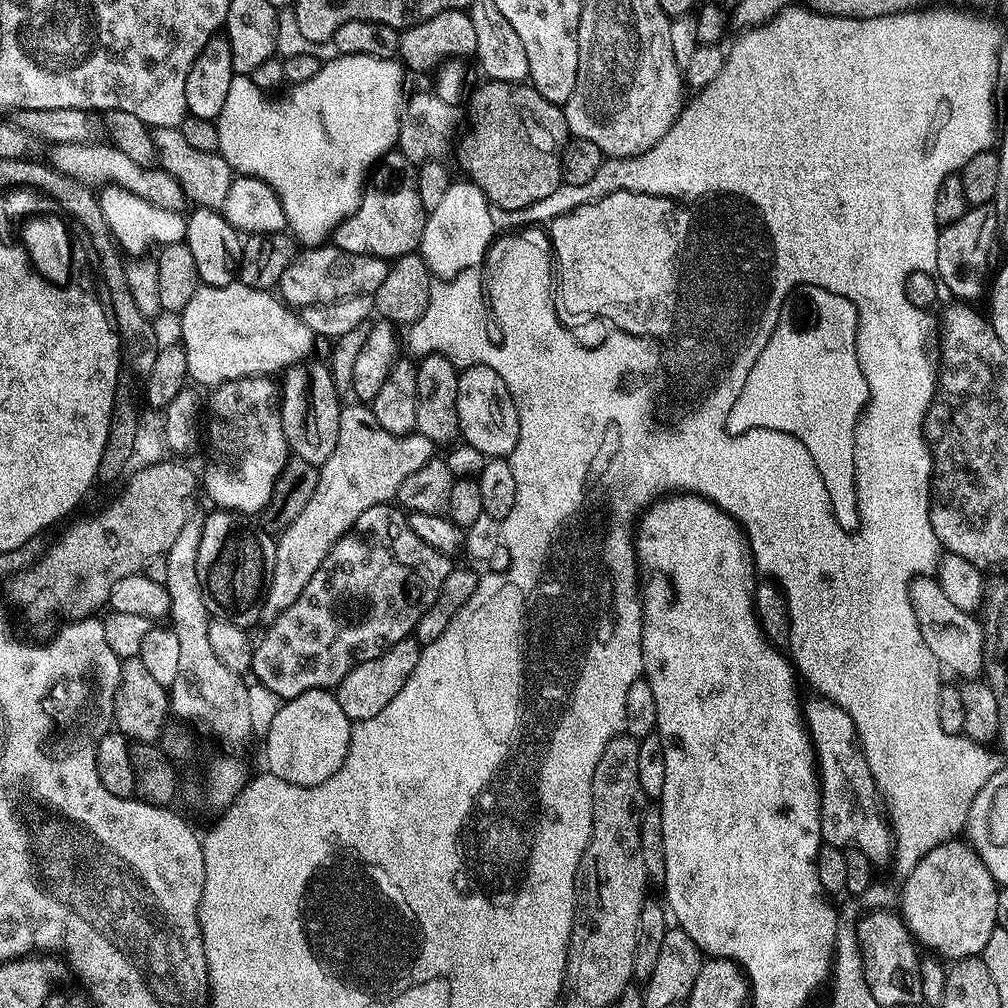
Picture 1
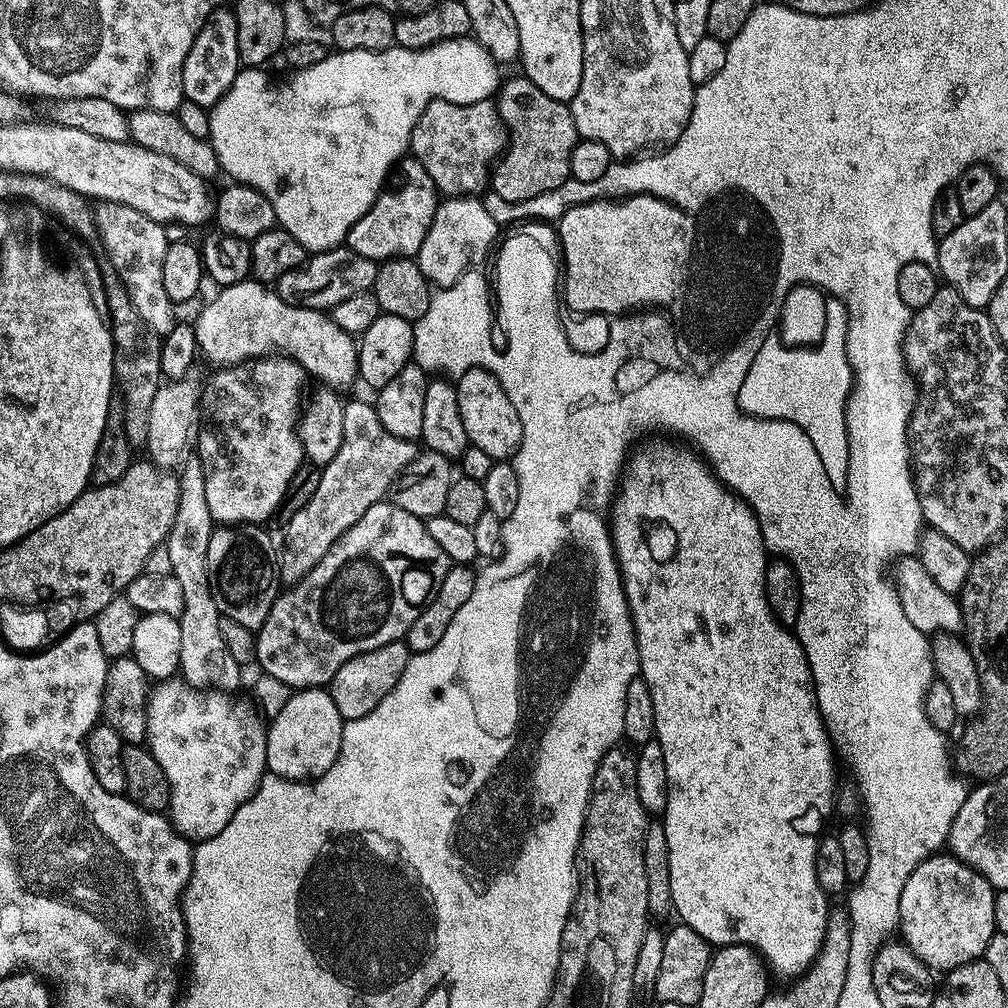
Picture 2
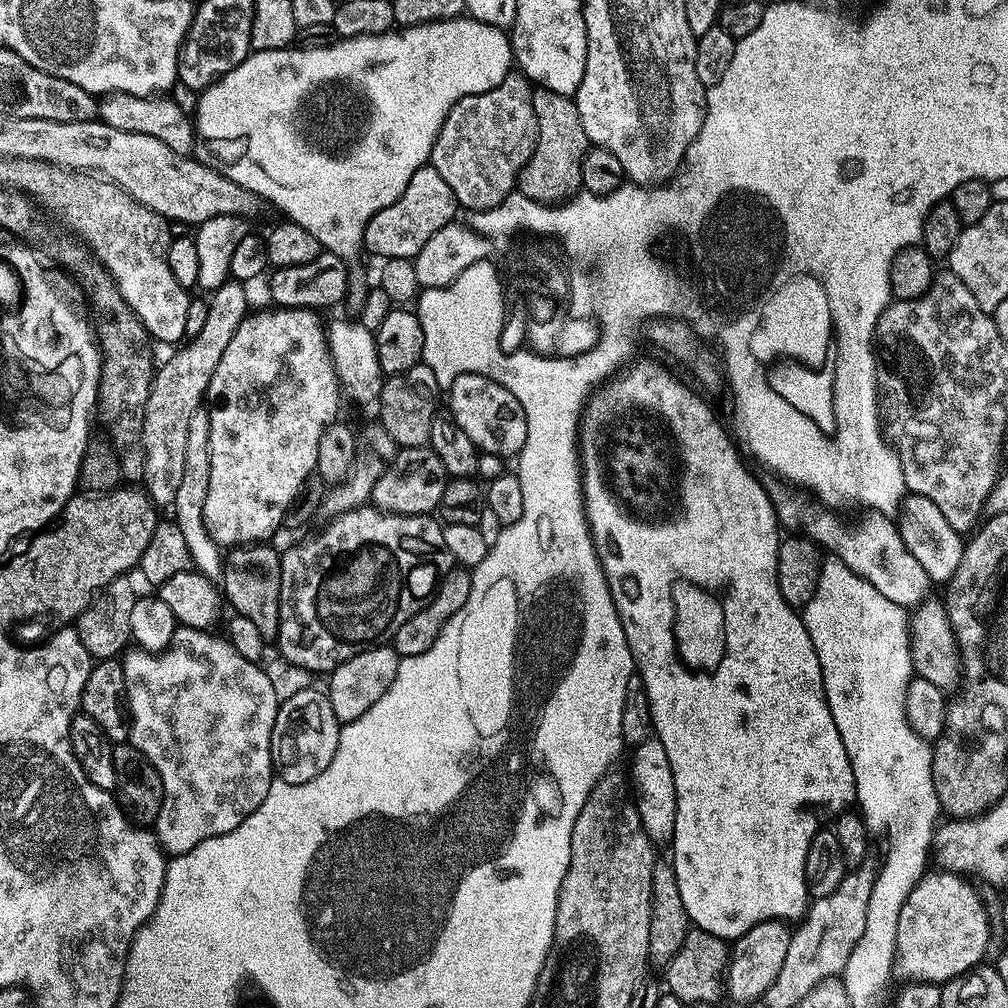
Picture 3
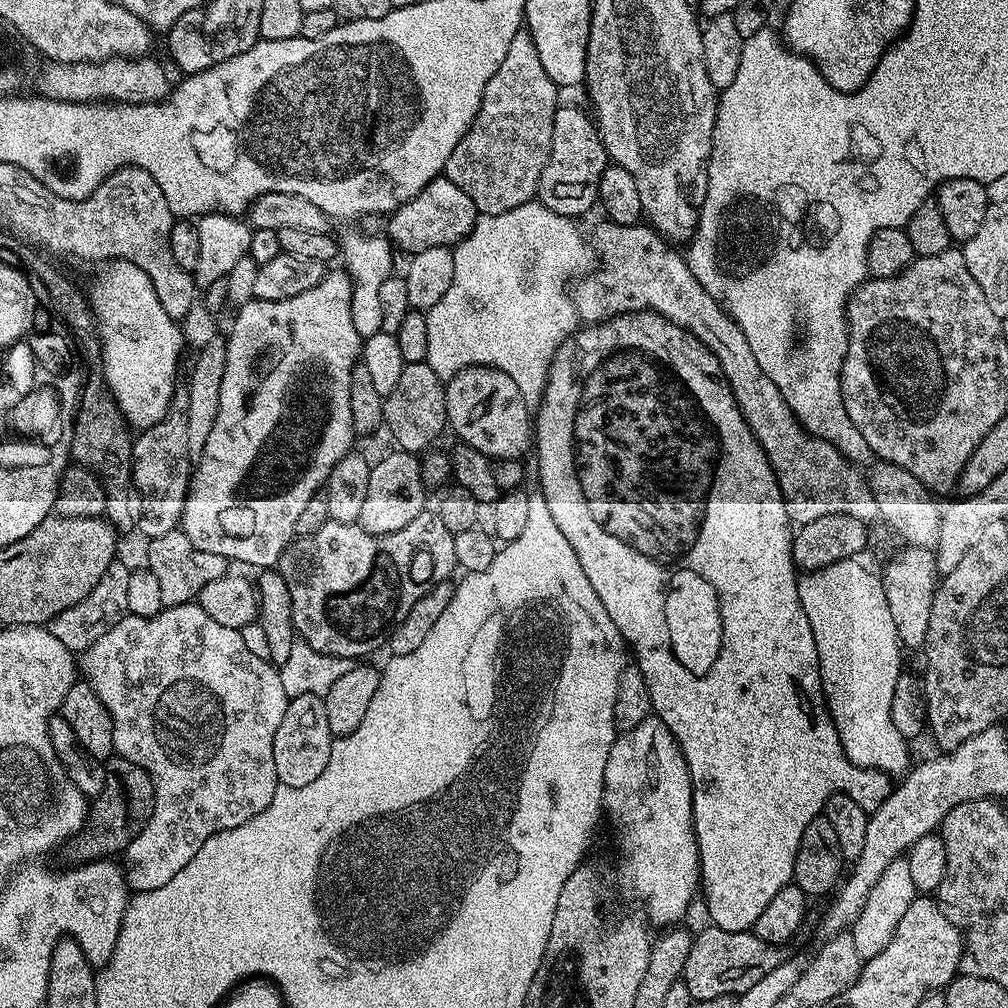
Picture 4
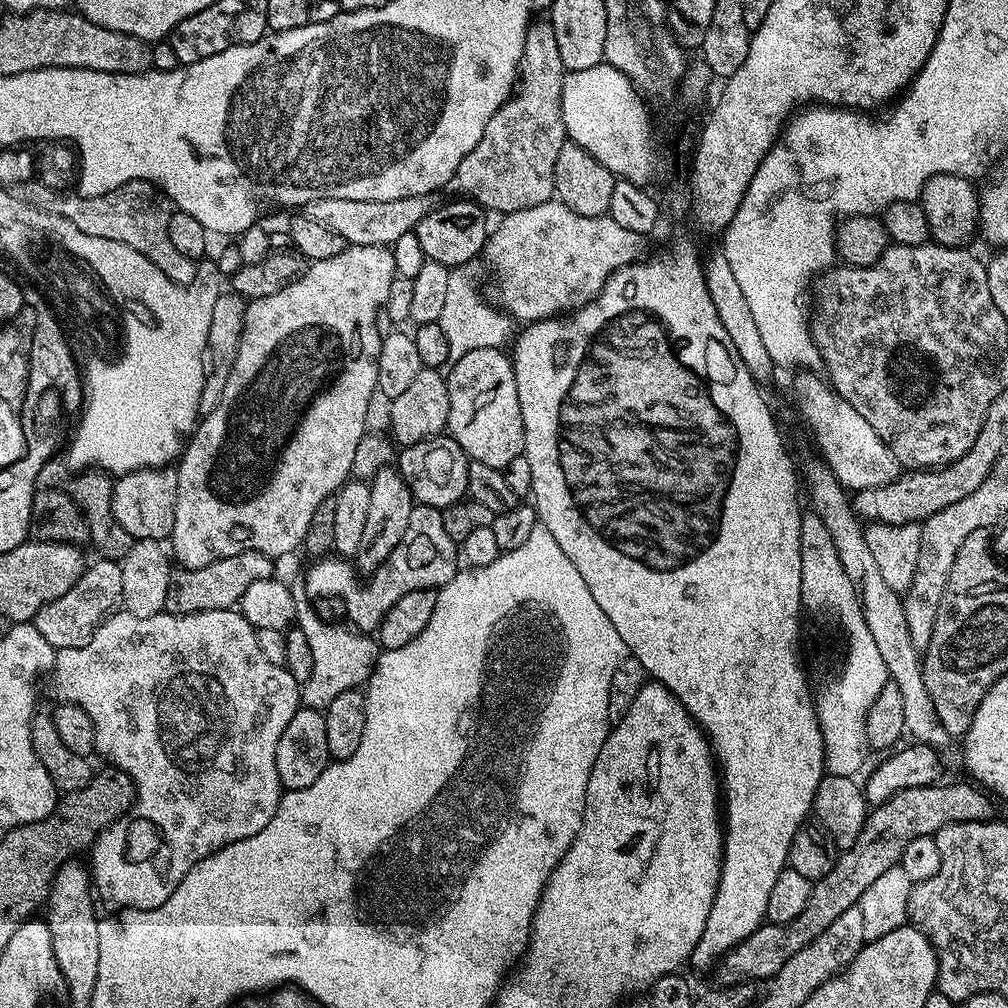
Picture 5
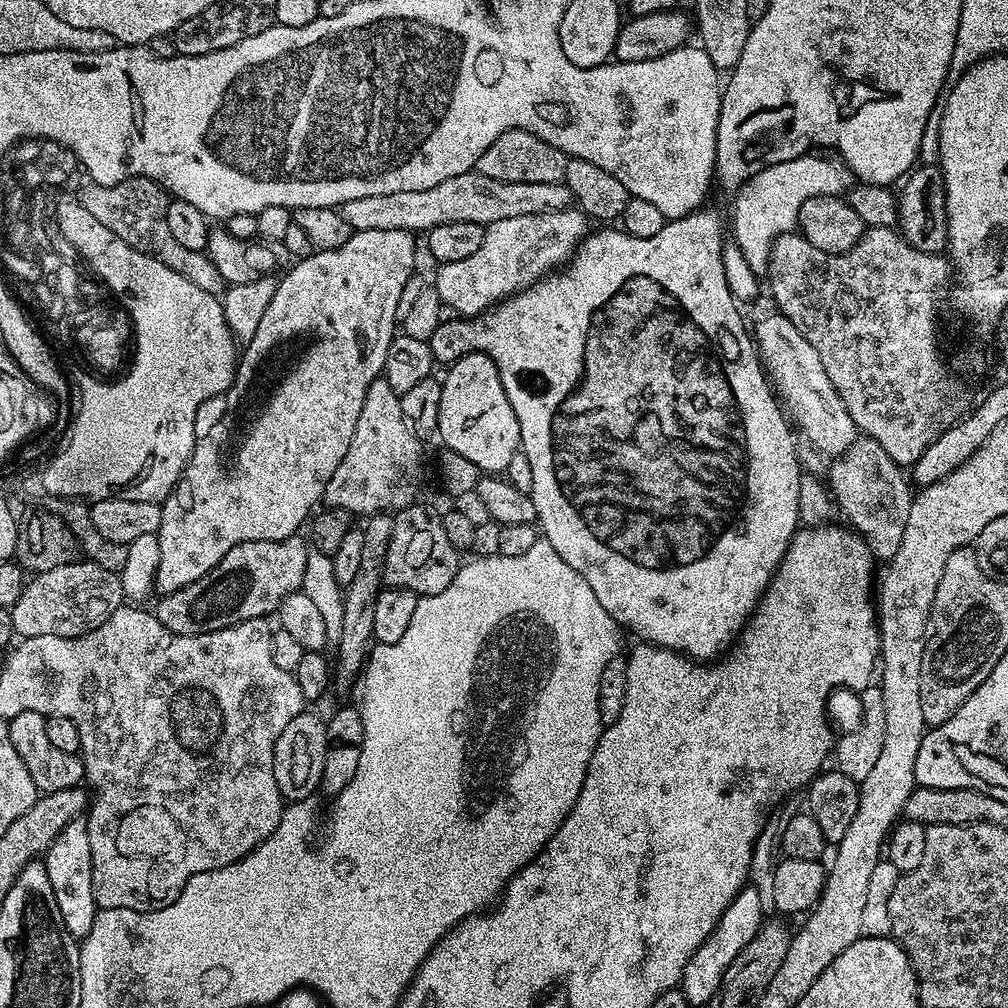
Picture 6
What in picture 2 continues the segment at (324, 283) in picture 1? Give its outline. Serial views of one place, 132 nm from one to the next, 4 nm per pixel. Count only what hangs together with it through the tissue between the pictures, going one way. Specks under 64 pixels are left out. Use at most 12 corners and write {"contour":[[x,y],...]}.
{"contour":[[347,246],[309,255],[274,290],[331,310],[369,291],[377,261]]}

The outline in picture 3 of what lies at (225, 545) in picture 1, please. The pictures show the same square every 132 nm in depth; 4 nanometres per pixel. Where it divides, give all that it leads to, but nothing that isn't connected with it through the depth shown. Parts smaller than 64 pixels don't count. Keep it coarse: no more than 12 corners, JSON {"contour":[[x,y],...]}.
{"contour":[[280,552],[227,553],[222,596],[266,642],[280,625]]}

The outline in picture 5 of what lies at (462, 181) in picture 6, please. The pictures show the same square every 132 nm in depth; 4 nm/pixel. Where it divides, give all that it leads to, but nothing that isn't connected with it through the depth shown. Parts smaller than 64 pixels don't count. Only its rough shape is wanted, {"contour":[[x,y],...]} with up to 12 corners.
{"contour":[[431,195],[318,198],[314,222],[354,246],[394,246],[431,212]]}

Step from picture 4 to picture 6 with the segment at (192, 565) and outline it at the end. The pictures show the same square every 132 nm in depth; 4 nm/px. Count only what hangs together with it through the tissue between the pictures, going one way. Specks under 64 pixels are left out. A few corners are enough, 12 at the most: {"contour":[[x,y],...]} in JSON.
{"contour":[[242,542],[160,596],[158,622],[193,636],[271,617],[305,587],[310,548]]}

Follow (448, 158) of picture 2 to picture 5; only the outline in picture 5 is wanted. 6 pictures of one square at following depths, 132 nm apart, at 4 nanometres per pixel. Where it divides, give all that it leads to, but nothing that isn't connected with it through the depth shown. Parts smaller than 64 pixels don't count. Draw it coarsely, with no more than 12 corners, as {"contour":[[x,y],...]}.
{"contour":[[551,19],[526,30],[515,98],[455,187],[489,213],[556,196],[565,72]]}

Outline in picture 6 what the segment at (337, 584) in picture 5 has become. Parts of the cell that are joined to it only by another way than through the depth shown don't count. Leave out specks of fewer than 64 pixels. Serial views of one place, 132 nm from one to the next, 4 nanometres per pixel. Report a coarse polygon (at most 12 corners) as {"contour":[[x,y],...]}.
{"contour":[[423,502],[395,513],[384,578],[417,597],[454,582],[461,553]]}

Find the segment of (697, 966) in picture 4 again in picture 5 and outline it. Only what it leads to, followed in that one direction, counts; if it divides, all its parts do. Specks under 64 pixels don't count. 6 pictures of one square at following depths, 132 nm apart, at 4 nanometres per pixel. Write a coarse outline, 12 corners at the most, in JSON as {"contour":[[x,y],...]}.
{"contour":[[937,782],[869,811],[854,846],[789,924],[761,924],[715,965],[729,988],[771,980],[914,838],[991,820],[981,787]]}

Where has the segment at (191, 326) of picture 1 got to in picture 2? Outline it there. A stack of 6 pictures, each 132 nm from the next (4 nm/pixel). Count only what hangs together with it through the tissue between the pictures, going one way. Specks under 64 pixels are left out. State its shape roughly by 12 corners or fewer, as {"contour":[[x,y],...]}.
{"contour":[[252,278],[194,320],[230,366],[279,350],[309,377],[357,383],[357,337]]}

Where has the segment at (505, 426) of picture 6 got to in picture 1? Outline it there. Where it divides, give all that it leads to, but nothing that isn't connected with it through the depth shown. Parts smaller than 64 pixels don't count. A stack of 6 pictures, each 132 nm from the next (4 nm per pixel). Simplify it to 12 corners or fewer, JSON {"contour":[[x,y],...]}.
{"contour":[[485,364],[458,378],[465,443],[485,458],[511,457],[518,410]]}

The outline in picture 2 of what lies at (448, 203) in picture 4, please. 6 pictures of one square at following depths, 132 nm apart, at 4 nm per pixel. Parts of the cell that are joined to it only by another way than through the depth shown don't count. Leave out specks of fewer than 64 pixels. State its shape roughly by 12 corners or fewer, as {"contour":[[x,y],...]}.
{"contour":[[405,159],[347,247],[383,262],[415,257],[442,196]]}

